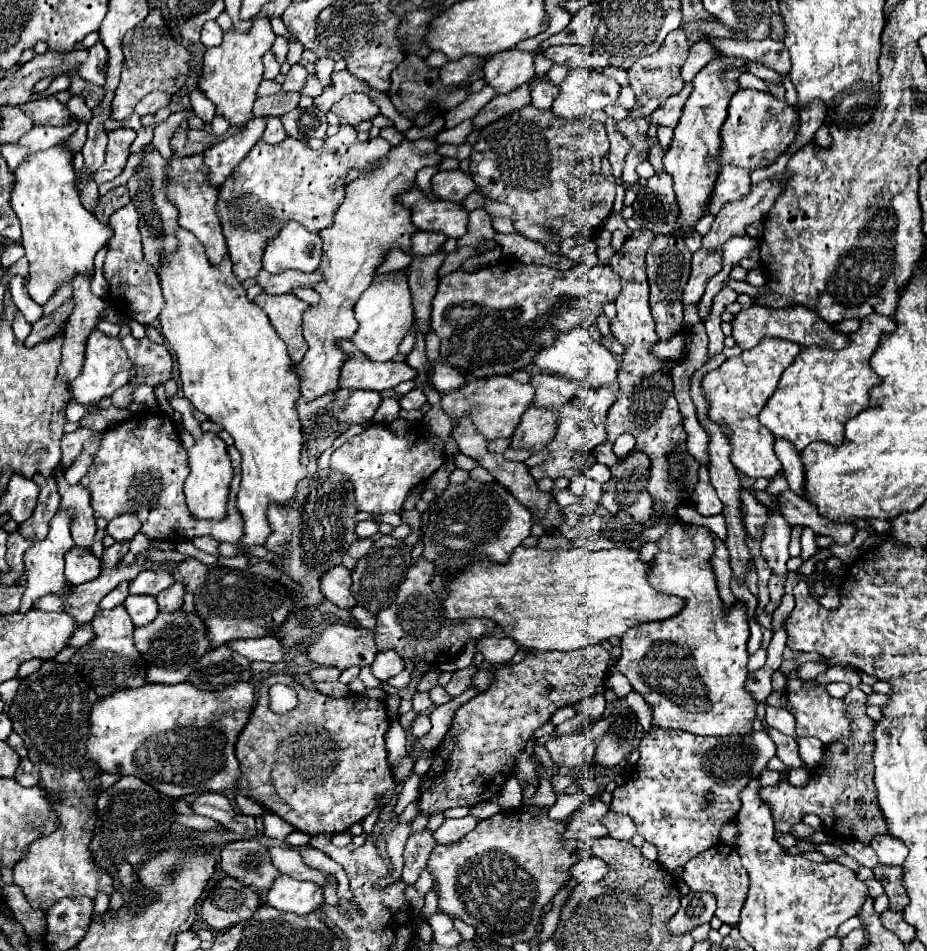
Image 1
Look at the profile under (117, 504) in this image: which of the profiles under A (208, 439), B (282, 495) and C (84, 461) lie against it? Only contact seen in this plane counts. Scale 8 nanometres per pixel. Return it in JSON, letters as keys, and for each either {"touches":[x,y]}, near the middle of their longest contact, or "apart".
{"A":{"touches":[227,494]},"B":{"touches":[237,492]},"C":{"touches":[81,452]}}

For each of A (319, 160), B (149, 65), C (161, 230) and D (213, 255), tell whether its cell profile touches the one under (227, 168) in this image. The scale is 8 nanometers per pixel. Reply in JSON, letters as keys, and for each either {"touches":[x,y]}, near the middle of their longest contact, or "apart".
{"A":{"touches":[250,149]},"B":"apart","C":"apart","D":{"touches":[206,176]}}

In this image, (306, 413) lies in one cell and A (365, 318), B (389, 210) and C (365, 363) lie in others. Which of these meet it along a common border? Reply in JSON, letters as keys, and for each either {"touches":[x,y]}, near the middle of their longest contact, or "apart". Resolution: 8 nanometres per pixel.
{"A":"apart","B":{"touches":[317,397]},"C":{"touches":[359,390]}}

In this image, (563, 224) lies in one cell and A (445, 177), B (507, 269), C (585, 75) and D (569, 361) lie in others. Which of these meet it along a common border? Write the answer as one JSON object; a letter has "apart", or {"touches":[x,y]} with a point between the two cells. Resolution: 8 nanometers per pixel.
{"A":{"touches":[473,180]},"B":"apart","C":{"touches":[566,117]},"D":"apart"}

